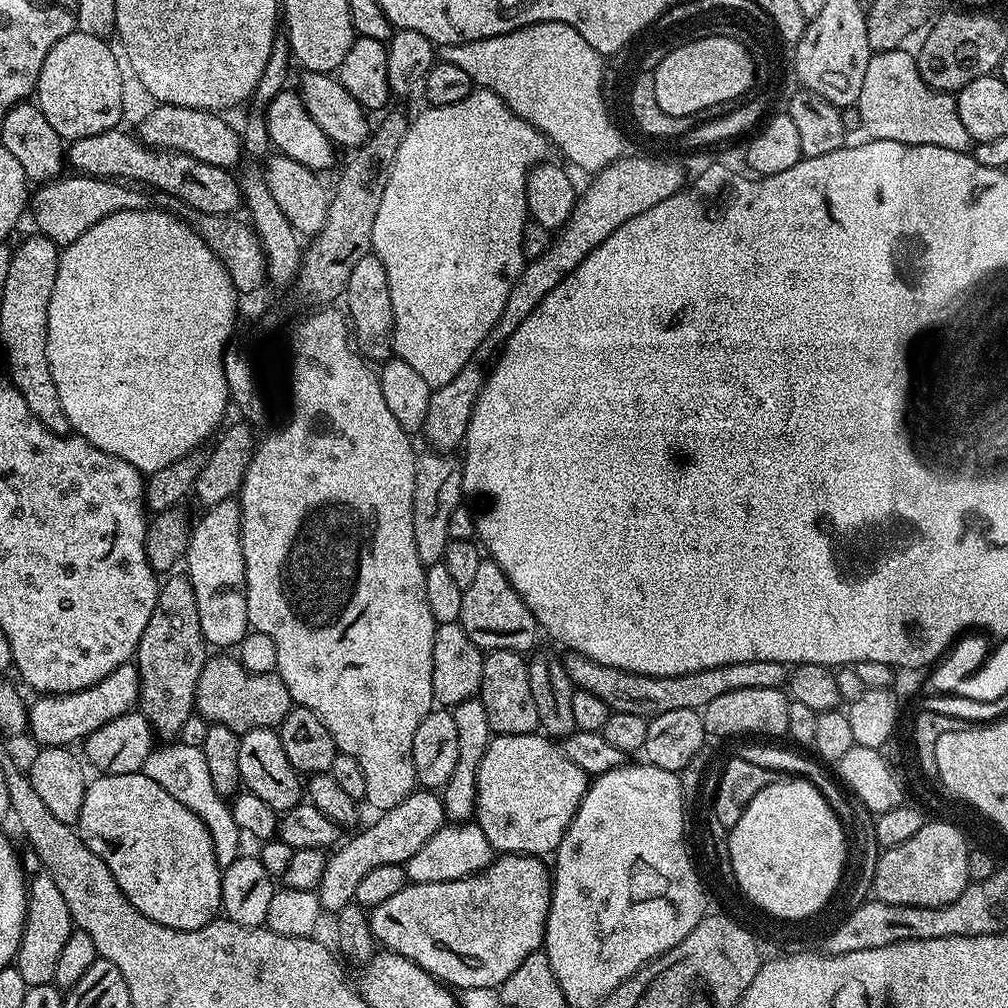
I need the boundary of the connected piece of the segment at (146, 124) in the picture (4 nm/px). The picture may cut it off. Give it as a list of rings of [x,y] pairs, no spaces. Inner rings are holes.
[[[156,104],[144,116],[144,121],[140,124],[138,139],[145,146],[163,150],[166,152],[181,152],[190,158],[198,158],[198,162],[218,166],[219,168],[235,169],[235,164],[242,157],[242,136],[224,121],[223,115],[215,112],[203,112],[201,108],[187,108],[186,106],[174,106],[173,104]]]

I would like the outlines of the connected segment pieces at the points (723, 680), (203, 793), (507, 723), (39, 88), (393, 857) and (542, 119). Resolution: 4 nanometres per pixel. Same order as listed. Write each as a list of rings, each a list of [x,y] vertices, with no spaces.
[[[565,651],[562,659],[570,682],[579,691],[589,692],[602,698],[602,702],[606,702],[606,706],[611,711],[638,714],[645,718],[666,714],[666,710],[690,710],[691,708],[703,710],[710,702],[714,702],[714,698],[722,694],[730,694],[730,690],[783,689],[788,683],[789,673],[789,669],[778,662],[755,660],[714,666],[710,670],[698,670],[694,674],[681,676],[647,676],[618,670],[614,666],[602,666],[577,652]]]
[[[168,742],[163,746],[153,747],[151,754],[146,758],[142,771],[150,778],[154,778],[154,782],[158,782],[158,786],[162,786],[162,790],[166,790],[166,794],[178,798],[178,802],[182,802],[182,806],[186,806],[186,810],[190,810],[194,814],[198,814],[198,818],[202,818],[202,822],[210,830],[210,838],[214,842],[214,854],[223,869],[230,866],[230,862],[234,862],[236,857],[241,855],[242,833],[240,827],[238,822],[234,822],[234,814],[229,801],[220,796],[218,790],[214,790],[214,778],[210,778],[210,766],[206,766],[206,754],[203,747],[199,743],[180,743]]]
[[[494,650],[485,655],[478,698],[482,706],[486,706],[488,725],[495,735],[530,734],[540,728],[537,707],[530,694],[528,663],[521,653],[514,650]]]
[[[71,32],[50,46],[42,62],[42,74],[38,74],[34,102],[42,114],[46,114],[46,122],[54,126],[60,139],[65,142],[108,132],[121,123],[120,115],[124,112],[121,61],[118,56],[116,61],[111,46],[103,38],[97,33]]]
[[[414,790],[405,800],[398,802],[398,806],[379,813],[375,818],[377,820],[369,828],[350,837],[348,844],[341,843],[328,856],[318,889],[320,907],[325,913],[335,914],[342,910],[342,906],[353,903],[358,882],[362,882],[374,866],[407,865],[408,860],[414,858],[414,854],[418,854],[418,850],[422,850],[422,846],[426,846],[426,842],[430,842],[430,838],[434,838],[436,831],[446,823],[443,799],[432,790]]]
[[[562,22],[527,24],[506,34],[481,40],[464,40],[461,44],[445,44],[438,56],[443,63],[458,66],[470,74],[473,85],[490,90],[526,122],[547,136],[551,147],[573,163],[598,173],[621,159],[625,147],[609,127],[584,128],[582,116],[582,48],[590,42]]]

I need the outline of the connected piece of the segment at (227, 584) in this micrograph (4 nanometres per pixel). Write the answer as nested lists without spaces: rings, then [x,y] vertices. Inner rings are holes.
[[[235,499],[223,500],[203,513],[205,516],[195,521],[192,536],[188,540],[186,553],[186,575],[194,586],[194,598],[198,598],[198,622],[202,622],[202,634],[209,645],[228,650],[239,645],[242,637],[250,631],[248,607],[246,606],[246,566],[242,554],[240,537],[240,506]]]

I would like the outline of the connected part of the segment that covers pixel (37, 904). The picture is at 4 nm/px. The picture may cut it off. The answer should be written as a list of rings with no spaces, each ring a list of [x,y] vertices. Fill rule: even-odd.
[[[43,870],[37,872],[37,876],[33,880],[31,877],[27,885],[28,913],[24,919],[22,942],[18,946],[14,961],[18,974],[22,974],[29,988],[53,983],[54,969],[58,967],[62,946],[66,946],[66,938],[70,938],[70,934],[74,931],[72,915],[58,886],[54,886],[54,878],[50,878]]]

